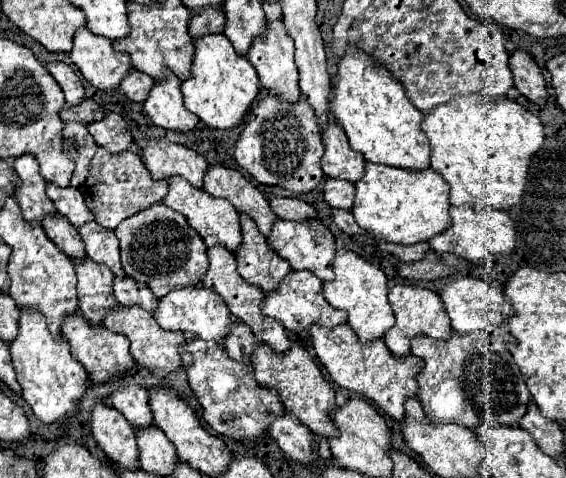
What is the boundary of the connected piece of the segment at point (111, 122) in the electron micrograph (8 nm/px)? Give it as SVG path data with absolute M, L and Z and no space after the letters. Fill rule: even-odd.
M106 114L102 122L94 122L88 126L88 132L94 136L96 144L106 148L110 154L126 152L132 144L130 130L120 114Z

